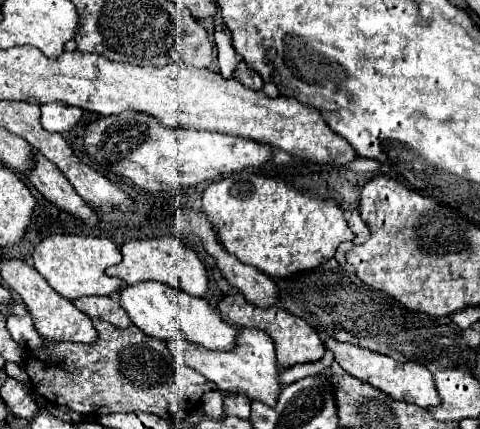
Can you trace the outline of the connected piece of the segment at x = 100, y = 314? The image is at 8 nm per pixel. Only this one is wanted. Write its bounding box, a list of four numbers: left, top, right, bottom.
[73,296,131,328]

